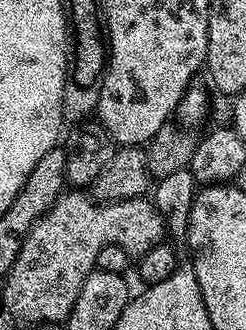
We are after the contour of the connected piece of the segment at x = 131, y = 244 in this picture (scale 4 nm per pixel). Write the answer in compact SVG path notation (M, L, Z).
M70 189L51 205L43 219L30 230L28 239L31 244L35 243L38 247L54 247L57 243L64 242L66 235L86 235L87 241L94 243L93 245L120 245L120 249L127 251L131 257L137 257L148 253L148 249L163 242L168 232L166 222L162 220L149 198L99 203L85 190Z

